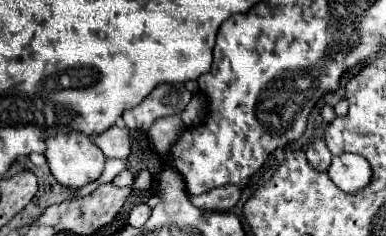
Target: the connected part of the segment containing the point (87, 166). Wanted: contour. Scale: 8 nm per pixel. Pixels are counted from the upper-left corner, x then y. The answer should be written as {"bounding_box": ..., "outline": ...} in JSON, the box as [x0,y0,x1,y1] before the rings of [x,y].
{"bounding_box":[45,131,105,189],"outline":[[[77,131],[49,137],[45,157],[53,177],[69,189],[81,189],[97,181],[105,165],[101,149],[97,149],[87,135]]]}

